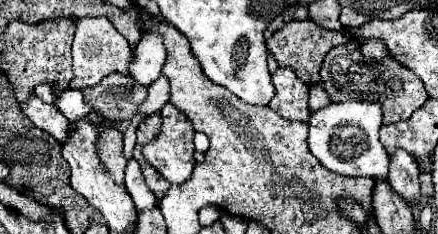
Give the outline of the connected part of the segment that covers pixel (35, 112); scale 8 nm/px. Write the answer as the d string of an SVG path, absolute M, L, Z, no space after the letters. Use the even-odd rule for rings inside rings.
M32 96L28 102L22 102L22 112L32 120L34 126L52 134L60 144L70 136L70 120L52 104L44 104L38 96Z

